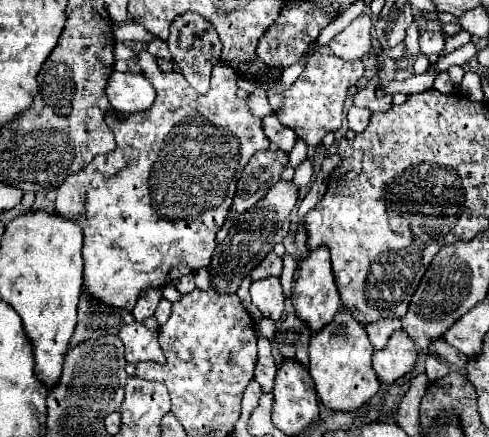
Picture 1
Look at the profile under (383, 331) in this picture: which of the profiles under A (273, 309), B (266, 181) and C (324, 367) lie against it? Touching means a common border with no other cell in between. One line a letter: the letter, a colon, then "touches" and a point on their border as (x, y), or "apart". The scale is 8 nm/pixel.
A: apart
B: apart
C: touches (368, 338)

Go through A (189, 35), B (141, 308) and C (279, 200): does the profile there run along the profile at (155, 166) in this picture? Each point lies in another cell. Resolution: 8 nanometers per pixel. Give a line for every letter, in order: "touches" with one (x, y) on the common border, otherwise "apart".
A: touches (193, 87)
B: touches (142, 293)
C: touches (212, 254)

